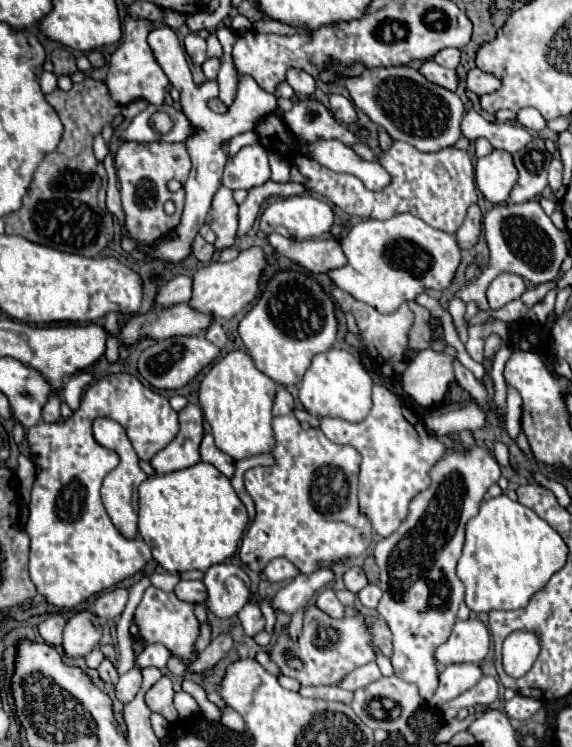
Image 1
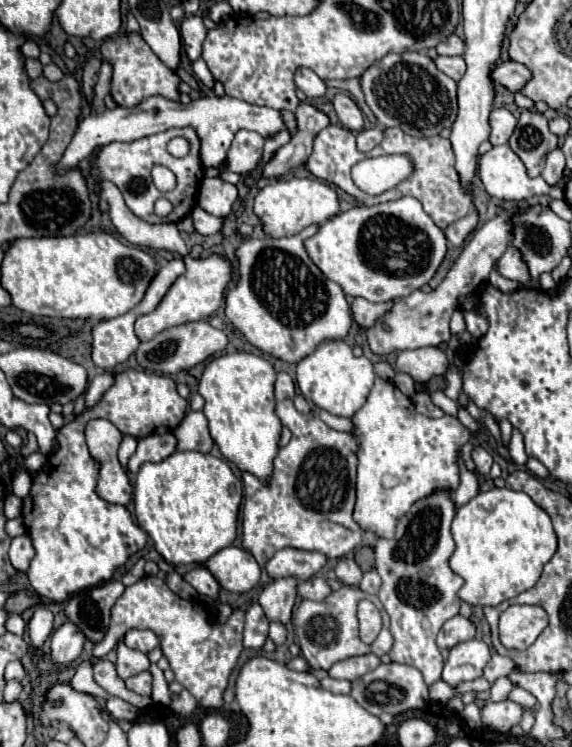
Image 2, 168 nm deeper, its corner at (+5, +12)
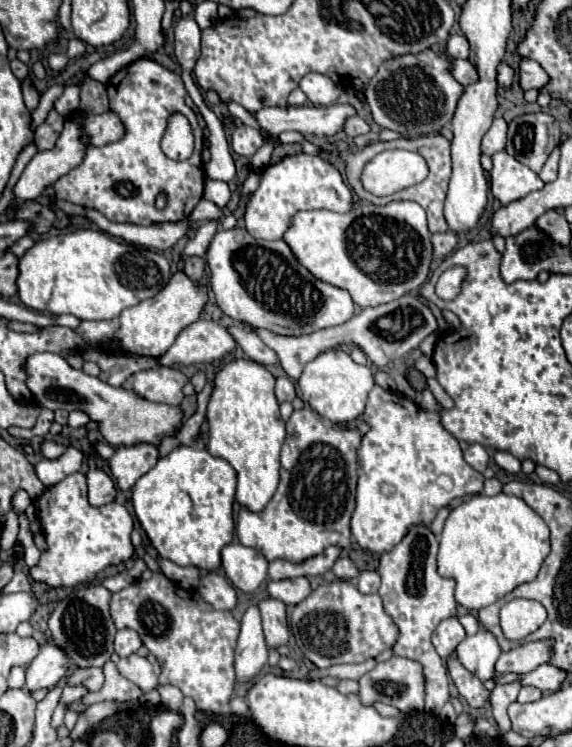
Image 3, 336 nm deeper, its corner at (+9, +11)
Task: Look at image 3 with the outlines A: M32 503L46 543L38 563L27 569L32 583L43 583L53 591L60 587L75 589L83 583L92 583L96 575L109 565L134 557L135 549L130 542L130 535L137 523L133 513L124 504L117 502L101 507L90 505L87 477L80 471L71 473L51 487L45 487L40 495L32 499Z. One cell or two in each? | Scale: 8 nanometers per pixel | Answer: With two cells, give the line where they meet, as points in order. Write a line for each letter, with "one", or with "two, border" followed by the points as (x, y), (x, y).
A: one

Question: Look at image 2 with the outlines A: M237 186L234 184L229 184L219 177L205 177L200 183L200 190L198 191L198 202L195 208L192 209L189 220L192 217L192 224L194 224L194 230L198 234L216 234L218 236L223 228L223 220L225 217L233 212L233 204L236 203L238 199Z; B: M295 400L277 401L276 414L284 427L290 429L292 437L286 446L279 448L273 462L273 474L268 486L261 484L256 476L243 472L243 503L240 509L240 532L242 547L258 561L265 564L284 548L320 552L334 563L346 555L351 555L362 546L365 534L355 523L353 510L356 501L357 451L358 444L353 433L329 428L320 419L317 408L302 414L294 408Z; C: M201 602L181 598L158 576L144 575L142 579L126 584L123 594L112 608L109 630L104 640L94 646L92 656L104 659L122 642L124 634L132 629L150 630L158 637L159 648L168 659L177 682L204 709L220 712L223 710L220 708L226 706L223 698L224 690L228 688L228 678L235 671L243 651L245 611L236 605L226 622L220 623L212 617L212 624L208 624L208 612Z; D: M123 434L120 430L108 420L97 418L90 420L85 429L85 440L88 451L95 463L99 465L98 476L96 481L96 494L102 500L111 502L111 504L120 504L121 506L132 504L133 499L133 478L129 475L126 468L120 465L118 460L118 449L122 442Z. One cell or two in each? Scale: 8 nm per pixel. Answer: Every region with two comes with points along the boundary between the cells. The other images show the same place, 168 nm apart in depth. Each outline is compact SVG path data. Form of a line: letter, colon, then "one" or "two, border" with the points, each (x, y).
A: two, border (197, 205), (212, 215), (223, 219)
B: one
C: one
D: one

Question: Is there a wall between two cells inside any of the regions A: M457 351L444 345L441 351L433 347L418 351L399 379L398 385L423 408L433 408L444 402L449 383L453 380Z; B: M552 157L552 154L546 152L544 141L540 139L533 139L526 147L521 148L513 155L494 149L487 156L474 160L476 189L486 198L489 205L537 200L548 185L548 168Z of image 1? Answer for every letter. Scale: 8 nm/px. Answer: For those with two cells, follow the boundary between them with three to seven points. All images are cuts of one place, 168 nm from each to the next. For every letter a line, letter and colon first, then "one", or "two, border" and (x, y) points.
A: one
B: two, border (512, 155), (511, 158), (517, 171), (517, 178), (508, 193), (507, 201)

